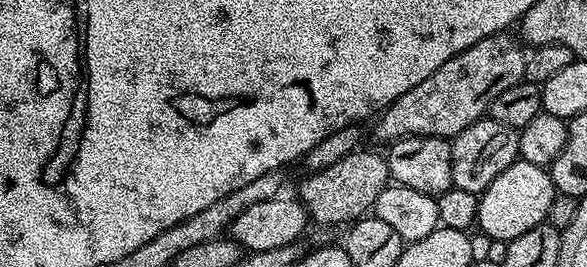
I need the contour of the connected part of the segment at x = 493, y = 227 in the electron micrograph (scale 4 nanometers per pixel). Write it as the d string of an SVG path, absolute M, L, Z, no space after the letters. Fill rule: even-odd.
M518 158L481 192L477 200L476 226L481 227L487 238L498 239L501 245L508 245L515 237L523 237L527 229L535 229L548 220L554 194L553 178L548 170Z

